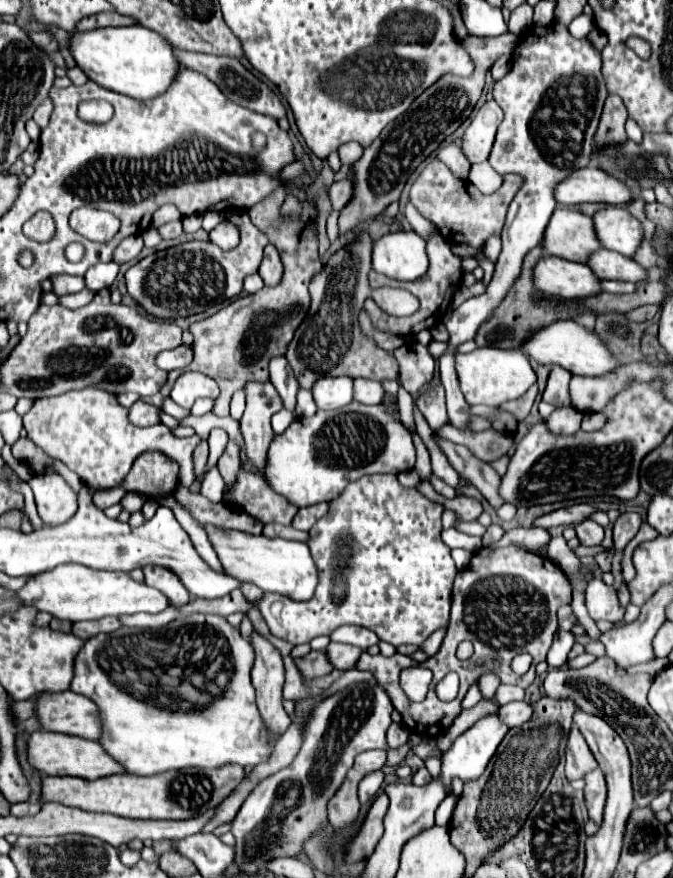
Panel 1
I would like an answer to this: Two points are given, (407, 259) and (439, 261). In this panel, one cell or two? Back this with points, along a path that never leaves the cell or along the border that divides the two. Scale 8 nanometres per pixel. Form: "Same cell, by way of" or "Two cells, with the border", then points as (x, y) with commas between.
Two cells, with the border (373, 270), (398, 281), (416, 281), (416, 279), (423, 277), (427, 273), (427, 240)

